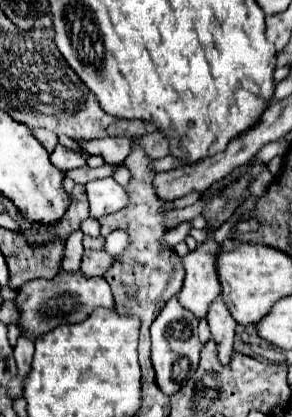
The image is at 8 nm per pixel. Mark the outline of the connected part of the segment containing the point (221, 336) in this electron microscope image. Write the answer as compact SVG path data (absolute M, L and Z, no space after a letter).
M215 299L211 305L211 311L207 315L207 323L213 335L213 341L217 343L217 353L221 363L229 363L233 357L233 337L237 323L227 315L227 307L223 307L221 299Z

